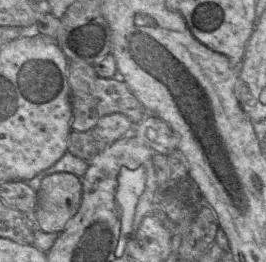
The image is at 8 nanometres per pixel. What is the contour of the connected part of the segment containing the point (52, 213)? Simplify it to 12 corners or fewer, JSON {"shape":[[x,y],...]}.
{"shape":[[56,172],[38,191],[37,228],[61,233],[78,211],[82,179]]}

